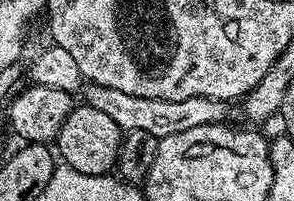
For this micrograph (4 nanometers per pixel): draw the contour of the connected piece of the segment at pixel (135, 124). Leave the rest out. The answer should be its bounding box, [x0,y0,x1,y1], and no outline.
[84,83,227,138]

